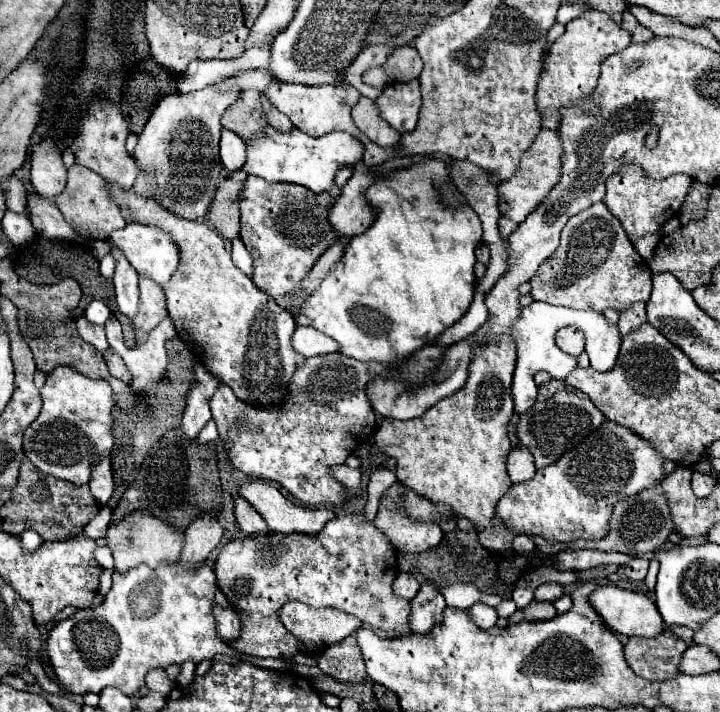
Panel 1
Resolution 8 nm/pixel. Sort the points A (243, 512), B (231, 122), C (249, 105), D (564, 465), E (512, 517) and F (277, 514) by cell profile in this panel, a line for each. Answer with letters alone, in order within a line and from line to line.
A
B C
D E
F

